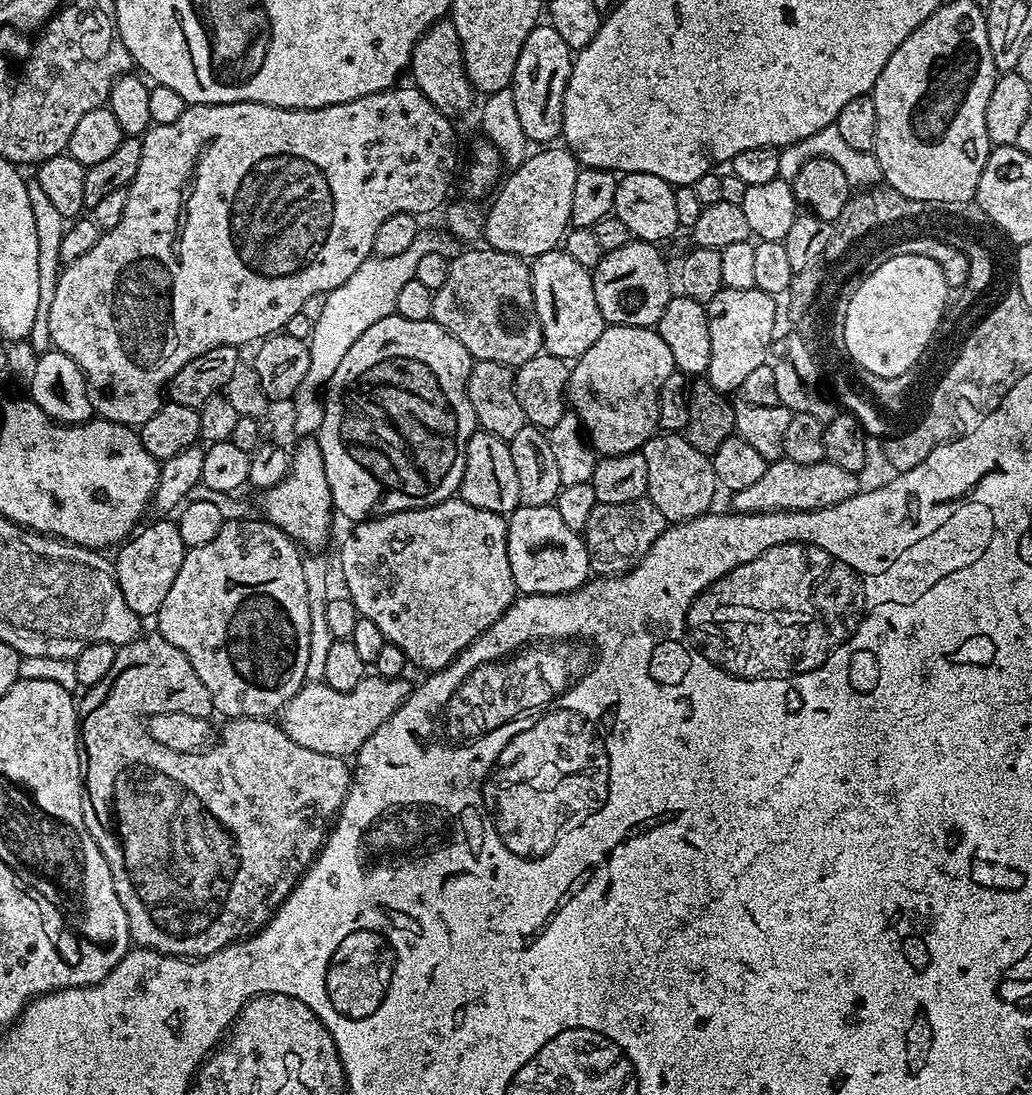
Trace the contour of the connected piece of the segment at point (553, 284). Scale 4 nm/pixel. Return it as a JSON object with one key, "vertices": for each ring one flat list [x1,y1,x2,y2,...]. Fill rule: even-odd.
{"vertices":[[563,247,535,257,530,267,534,306,542,326,543,351,559,360,575,362,590,350,590,346,594,346,594,342,598,342,606,327,602,310,598,310,598,301,594,298,591,271,574,262]]}

